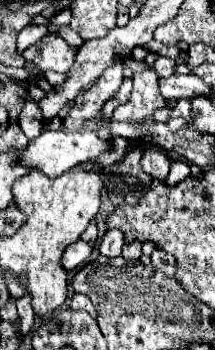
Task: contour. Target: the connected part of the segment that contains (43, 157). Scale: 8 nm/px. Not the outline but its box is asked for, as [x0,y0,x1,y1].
[21,130,113,178]

